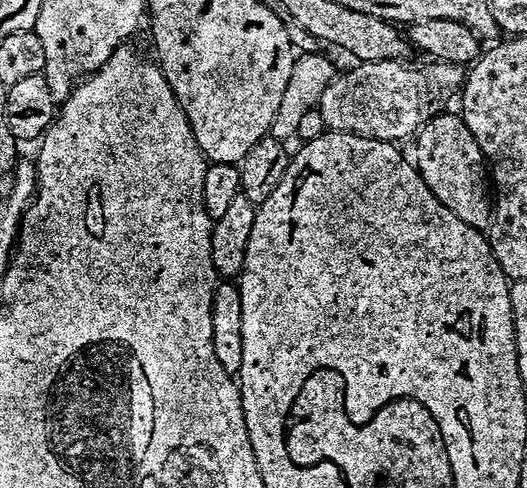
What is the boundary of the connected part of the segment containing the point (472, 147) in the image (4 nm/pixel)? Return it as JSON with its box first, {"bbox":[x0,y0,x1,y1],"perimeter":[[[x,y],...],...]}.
{"bbox":[414,114,493,230],"perimeter":[[[437,114],[427,120],[415,133],[416,156],[414,163],[420,172],[422,182],[430,186],[430,194],[450,210],[450,214],[458,214],[462,222],[481,230],[487,229],[492,222],[493,201],[488,200],[488,184],[490,188],[490,172],[478,142],[474,142],[474,134],[459,116]]]}

